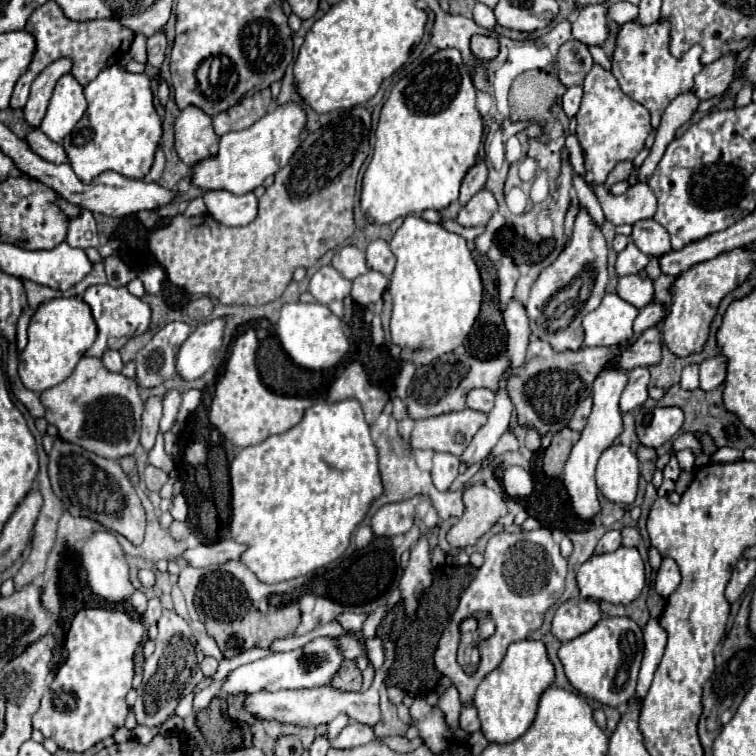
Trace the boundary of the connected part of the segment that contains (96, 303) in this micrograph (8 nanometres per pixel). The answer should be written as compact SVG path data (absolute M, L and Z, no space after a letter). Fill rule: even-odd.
M92 285L84 293L84 301L90 305L94 321L98 325L98 337L92 347L86 351L90 357L102 357L108 349L120 349L128 339L140 335L150 325L150 307L142 303L138 297L130 295L126 287L112 285Z

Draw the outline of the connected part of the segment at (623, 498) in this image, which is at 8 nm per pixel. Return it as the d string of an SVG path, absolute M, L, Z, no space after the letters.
M610 445L596 467L600 493L612 503L632 503L638 491L640 461L628 445Z

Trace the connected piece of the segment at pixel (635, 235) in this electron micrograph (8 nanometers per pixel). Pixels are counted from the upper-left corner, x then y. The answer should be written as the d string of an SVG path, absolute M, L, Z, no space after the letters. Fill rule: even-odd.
M654 219L638 221L632 227L632 237L630 239L648 257L660 257L660 255L664 255L672 249L668 231L660 223L656 223Z

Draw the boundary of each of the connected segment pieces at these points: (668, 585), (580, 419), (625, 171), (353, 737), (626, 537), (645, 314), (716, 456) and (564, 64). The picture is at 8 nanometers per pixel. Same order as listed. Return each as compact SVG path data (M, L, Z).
M663 558L658 575L656 575L656 591L662 597L668 597L680 583L680 569L671 558Z
M586 397L586 399L580 401L580 405L576 407L576 411L574 411L572 421L568 423L568 427L574 429L574 431L582 431L584 425L586 425L586 419L588 419L588 415L590 415L590 409L592 409L592 397Z
M622 161L622 163L618 163L618 165L614 167L614 171L608 175L606 187L614 185L614 183L618 183L618 181L622 181L622 179L628 179L630 173L632 173L632 169L634 169L634 165L632 165L630 161Z
M352 723L338 737L330 739L330 747L334 747L334 749L352 749L352 747L358 747L358 745L366 745L372 739L374 739L372 727L362 725L362 723Z
M634 527L622 529L622 545L624 547L636 547L640 543L640 533Z
M654 303L646 305L646 307L640 311L638 319L634 321L634 335L632 335L632 339L636 339L644 329L654 327L662 317L664 317L664 307L662 307L662 305L654 305Z
M731 447L719 448L711 456L711 461L713 463L728 463L741 459L743 459L743 452Z
M576 39L566 41L558 49L558 75L562 85L582 85L584 75L592 69L592 55L588 47Z

